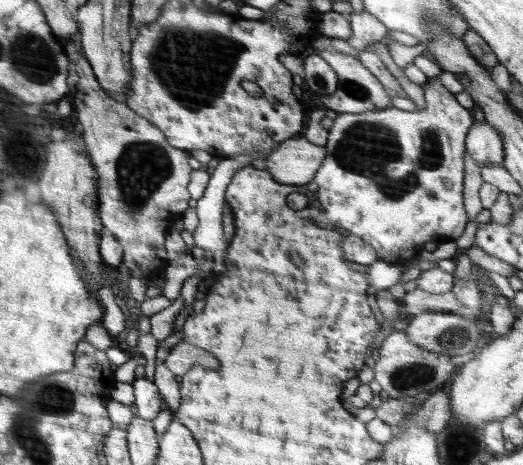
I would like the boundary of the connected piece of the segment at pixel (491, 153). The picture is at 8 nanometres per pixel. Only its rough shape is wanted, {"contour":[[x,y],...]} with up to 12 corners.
{"contour":[[486,120],[469,130],[466,150],[480,167],[502,164],[504,143]]}

